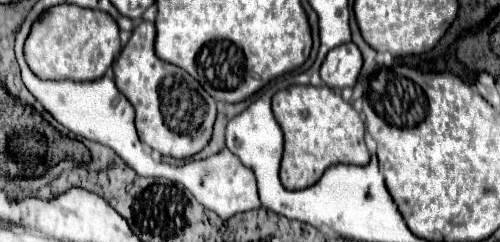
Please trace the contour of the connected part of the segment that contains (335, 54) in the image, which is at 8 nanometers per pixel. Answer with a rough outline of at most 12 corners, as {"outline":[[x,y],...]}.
{"outline":[[350,41],[332,49],[320,79],[332,89],[354,87],[362,55]]}

